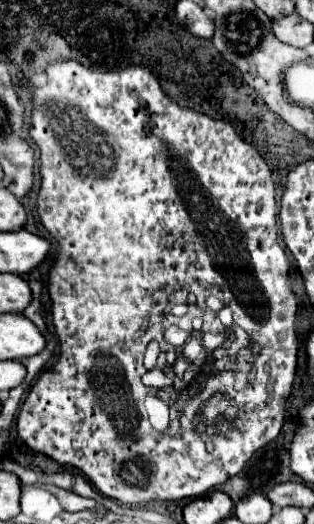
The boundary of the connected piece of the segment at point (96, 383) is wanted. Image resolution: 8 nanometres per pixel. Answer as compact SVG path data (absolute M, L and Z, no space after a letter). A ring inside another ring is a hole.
M62 60L62 62L50 62L50 64L48 64L48 66L46 66L46 84L44 84L44 86L34 86L34 84L32 84L32 82L26 82L26 88L28 88L28 92L30 92L30 96L32 96L32 106L34 106L34 108L32 108L32 120L30 120L30 128L28 128L28 134L30 134L30 140L32 140L32 142L34 142L34 144L36 144L36 146L38 146L38 148L40 148L40 176L42 176L42 184L40 184L40 192L38 192L38 216L40 216L40 222L42 222L42 226L44 226L44 228L46 228L46 230L48 230L48 232L50 232L50 236L52 236L52 238L54 238L54 240L56 240L56 242L54 242L54 244L56 244L56 250L54 250L54 256L56 256L56 262L54 262L54 266L52 266L52 268L50 268L50 274L48 274L48 294L50 294L50 300L52 300L52 324L54 324L54 330L56 330L56 334L58 334L58 340L60 340L60 358L58 358L58 362L56 362L56 364L54 364L54 366L52 366L52 368L48 368L48 370L44 370L44 372L42 372L42 374L40 374L40 378L38 378L38 380L36 380L36 384L34 384L34 386L32 386L32 390L30 390L30 392L28 392L28 396L26 396L26 400L24 400L24 404L22 404L22 408L20 408L20 414L18 414L18 420L16 420L16 430L18 430L18 436L20 436L20 438L22 438L22 440L24 440L24 442L26 442L26 444L28 444L28 446L30 446L30 448L32 448L32 450L36 450L36 452L40 452L40 454L44 454L44 456L48 456L48 458L52 458L52 460L56 460L56 462L58 462L58 464L62 464L62 466L72 466L72 468L78 468L78 470L80 470L80 472L84 472L84 474L86 474L86 476L88 476L88 478L90 478L90 480L92 480L92 484L94 484L94 486L96 486L96 488L98 488L98 490L100 490L100 492L102 492L102 494L104 494L104 496L108 496L108 498L114 498L114 500L118 500L118 502L122 502L122 504L140 504L140 502L148 502L148 500L182 500L182 498L196 498L196 496L202 496L202 494L206 494L206 492L208 492L208 490L210 490L210 488L214 488L214 486L218 486L218 484L222 484L222 482L226 482L226 480L228 480L228 478L230 478L230 476L236 476L236 474L238 474L238 472L240 472L240 470L242 470L242 468L244 468L244 464L246 464L246 463L247 463L247 462L248 462L248 460L250 460L250 456L252 456L252 454L254 454L254 452L256 452L256 450L258 450L258 448L262 448L262 446L266 446L266 444L268 444L268 442L272 442L272 440L274 440L274 438L276 438L276 436L278 436L278 434L280 434L280 430L282 430L282 424L284 424L284 400L286 400L286 396L288 396L288 394L290 394L290 390L292 390L292 382L294 382L294 374L296 374L296 360L298 360L298 338L296 338L296 330L294 330L294 320L296 320L296 310L298 310L298 300L296 300L296 296L294 296L294 292L292 292L292 290L290 290L290 284L288 284L288 276L290 276L290 262L288 262L288 258L286 258L286 252L284 252L284 250L282 250L282 248L280 248L280 244L278 244L278 234L276 234L276 200L274 200L274 182L272 182L272 176L270 176L270 170L268 170L268 166L266 166L266 162L264 162L264 158L262 158L262 156L260 156L260 154L258 154L258 152L256 152L256 150L254 150L254 148L252 148L252 146L250 146L250 144L246 144L246 142L244 142L244 140L242 140L242 138L240 138L240 136L238 136L238 134L236 134L236 130L234 130L234 128L232 128L232 126L230 126L230 124L228 124L228 122L222 122L222 120L214 120L214 118L210 118L210 116L206 116L206 114L200 114L200 112L196 112L196 110L190 110L190 108L186 108L186 106L180 106L180 104L176 104L176 102L174 102L174 100L170 100L170 98L168 98L168 96L166 96L166 92L164 92L164 90L162 90L162 86L160 86L160 82L158 82L158 78L156 78L156 76L154 76L154 74L152 74L152 72L150 72L150 70L148 70L148 68L144 68L144 66L138 66L138 64L130 64L130 66L126 66L126 68L124 68L124 70L118 70L118 72L94 72L94 70L90 70L90 68L86 68L86 66L82 66L82 64L80 64L80 62L76 62L76 60ZM184 278L188 278L188 280L194 280L194 282L198 282L198 284L200 284L200 286L204 286L204 288L206 288L206 290L208 290L208 294L214 294L214 296L218 296L218 298L220 298L220 300L222 300L222 302L224 302L224 306L228 306L228 308L230 308L230 310L232 310L232 312L234 312L234 322L236 322L236 324L238 324L238 326L240 326L240 328L242 328L242 330L246 330L246 332L248 332L248 336L250 336L250 338L252 338L252 346L250 346L250 354L248 354L248 368L250 368L250 372L258 372L258 374L256 374L256 376L260 376L260 378L258 378L258 380L264 380L264 382L258 382L258 384L256 384L256 382L252 382L252 386L256 386L256 390L250 390L250 402L246 402L246 404L248 404L248 406L246 406L246 408L244 408L244 410L238 410L238 416L236 416L236 418L232 418L232 424L234 424L234 430L228 430L228 432L226 432L226 434L224 434L224 438L220 438L220 436L216 436L216 438L218 438L218 440L216 440L216 438L214 438L214 440L212 440L212 442L214 442L214 444L212 444L212 442L210 442L210 444L200 444L200 434L198 434L198 438L196 438L196 434L194 434L194 430L192 430L192 434L184 434L184 432L178 432L178 428L176 428L176 430L174 430L174 432L170 432L170 434L162 434L162 436L160 436L160 434L158 434L158 432L156 432L156 430L154 430L154 428L152 428L152 426L150 426L150 422L148 422L148 414L146 414L146 408L144 408L144 400L140 400L140 398L142 398L142 394L144 394L144 388L142 388L142 382L140 382L140 378L142 378L142 374L144 374L144 372L146 372L146 368L144 368L144 364L142 364L142 360L144 360L144 350L146 350L146 346L148 346L148 342L152 342L152 340L158 340L158 342L162 342L162 338L164 338L164 316L162 316L162 314L164 314L164 308L166 308L166 306L168 306L168 304L172 304L172 302L174 302L174 296L176 296L176 288L182 288L182 284L184 284ZM144 316L148 316L148 318L150 318L150 326L148 326L148 330L144 330L144 332L142 332L142 328L140 328L140 322L142 322L142 318L144 318Z

